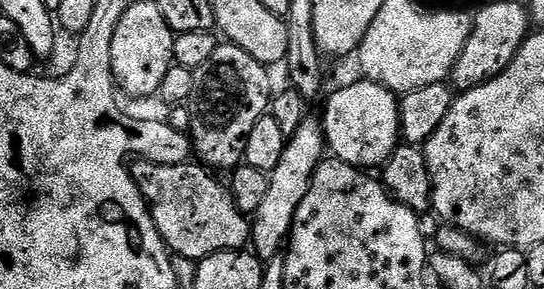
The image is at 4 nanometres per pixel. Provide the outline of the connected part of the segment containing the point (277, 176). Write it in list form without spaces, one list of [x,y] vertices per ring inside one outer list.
[[[305,117],[293,135],[286,139],[278,165],[268,175],[268,184],[258,209],[250,216],[250,247],[257,259],[267,261],[285,250],[288,234],[294,225],[294,213],[302,205],[302,197],[310,189],[316,166],[325,158],[326,140],[324,125],[319,118]]]

